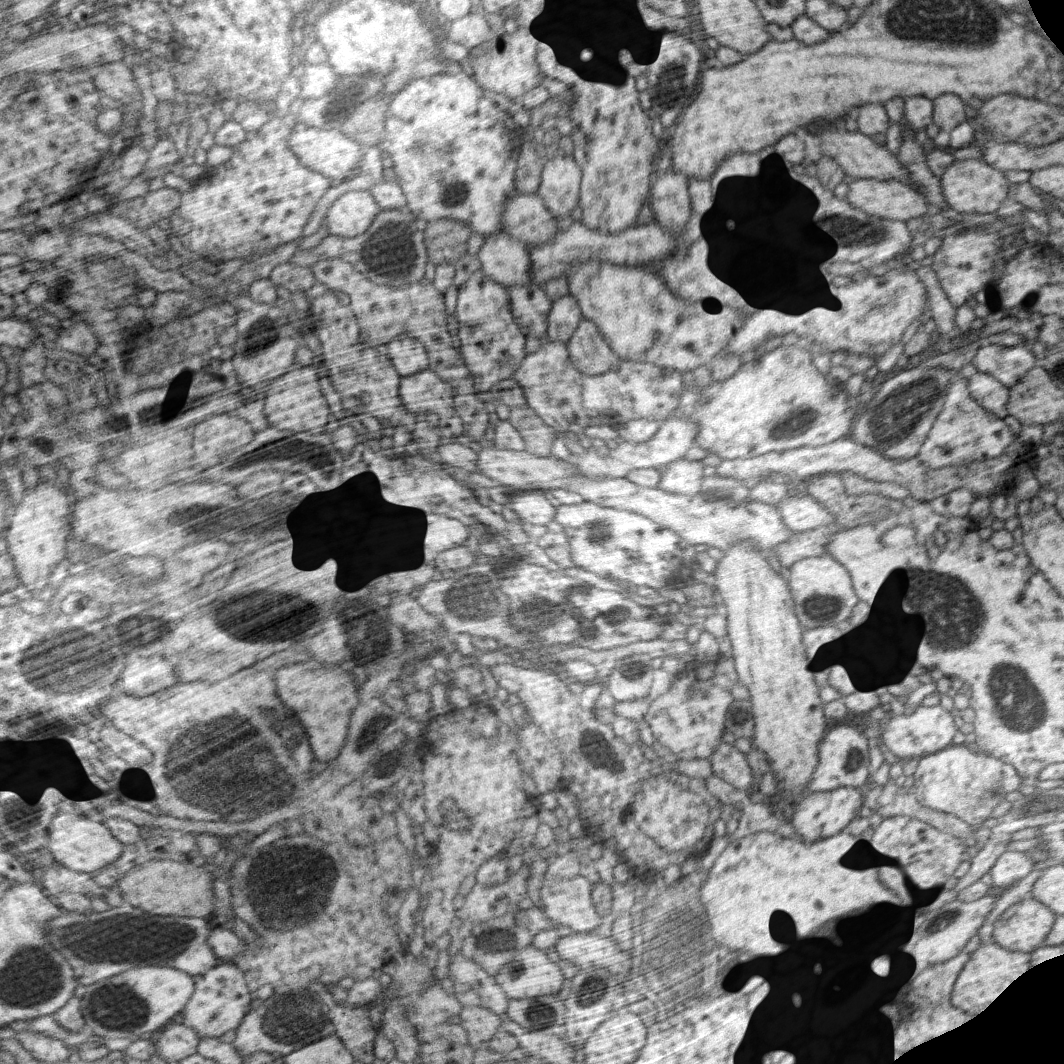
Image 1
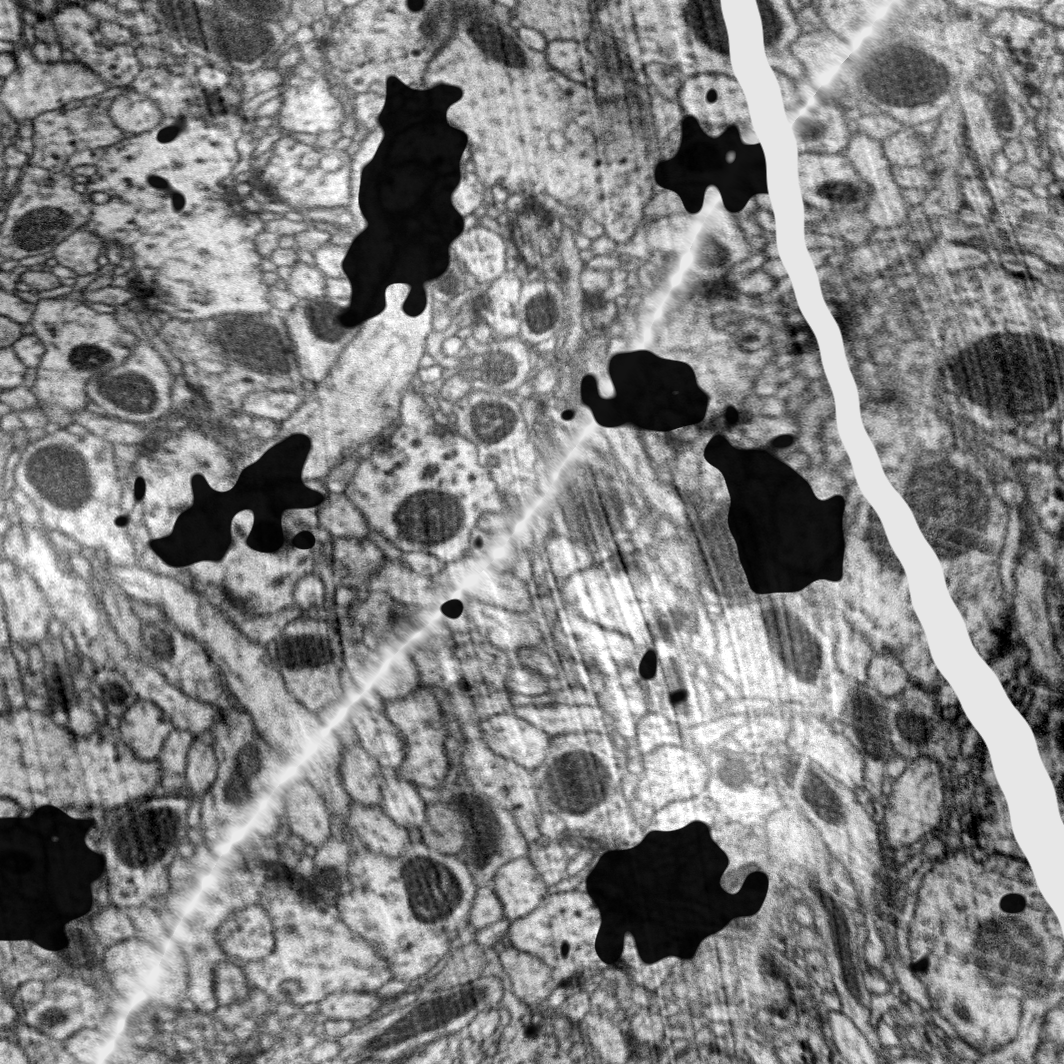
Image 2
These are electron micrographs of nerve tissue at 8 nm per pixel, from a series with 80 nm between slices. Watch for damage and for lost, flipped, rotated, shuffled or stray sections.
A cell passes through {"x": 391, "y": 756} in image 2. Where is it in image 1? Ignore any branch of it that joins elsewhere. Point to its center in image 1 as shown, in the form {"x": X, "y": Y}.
{"x": 530, "y": 306}

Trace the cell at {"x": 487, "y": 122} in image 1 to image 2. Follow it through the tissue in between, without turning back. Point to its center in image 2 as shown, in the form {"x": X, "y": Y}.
{"x": 413, "y": 910}

